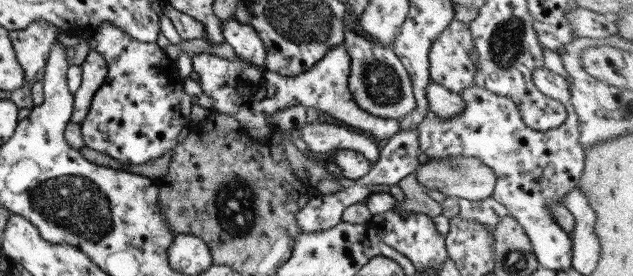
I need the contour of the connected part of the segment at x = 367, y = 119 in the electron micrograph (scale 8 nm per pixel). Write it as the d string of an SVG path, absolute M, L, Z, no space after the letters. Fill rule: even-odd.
M337 46L330 49L325 56L323 56L314 66L309 68L309 71L295 76L281 76L275 72L267 71L266 69L251 66L251 64L241 61L237 56L234 60L223 60L213 54L197 54L191 56L192 71L196 72L197 80L199 80L199 87L204 95L211 98L213 103L208 110L215 110L217 113L233 116L235 120L241 123L243 130L245 130L248 138L259 142L261 137L266 137L267 133L272 133L273 129L277 129L267 122L267 116L283 110L283 108L300 105L303 107L315 108L319 113L327 113L333 118L337 119L340 124L348 126L353 130L357 130L363 134L371 136L376 141L381 139L391 138L393 133L398 132L397 119L379 118L361 110L353 99L349 89L347 89L347 80L350 72L349 56L345 54L342 47Z

